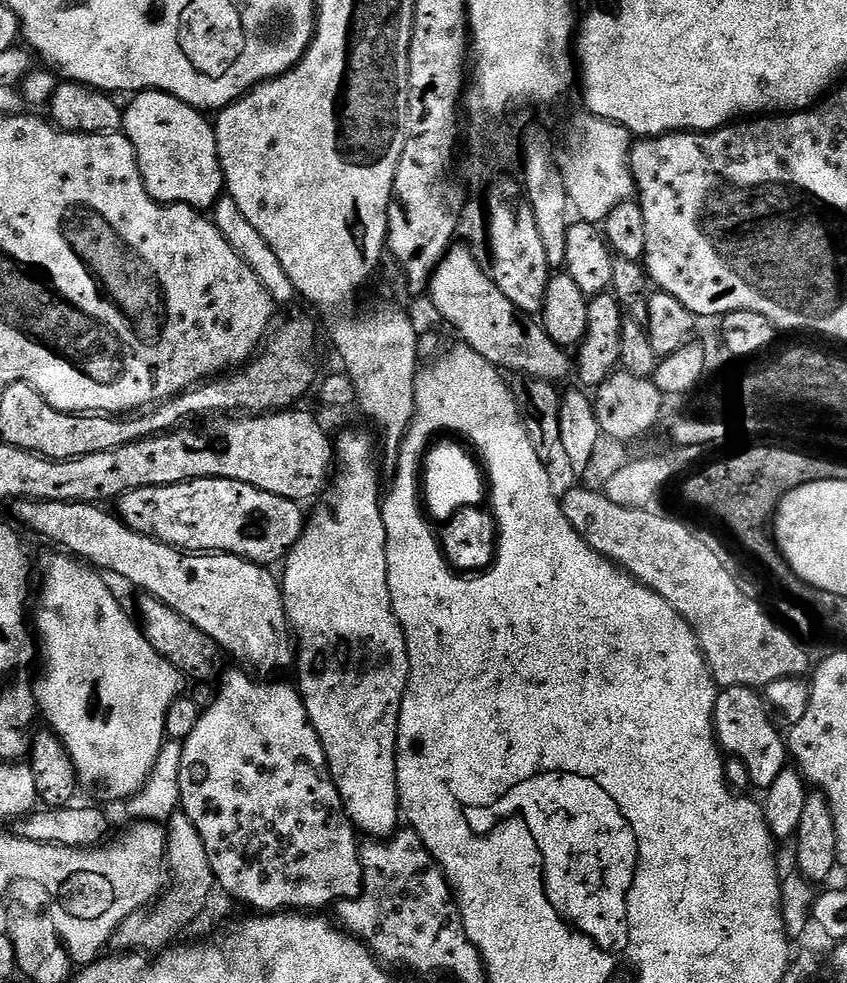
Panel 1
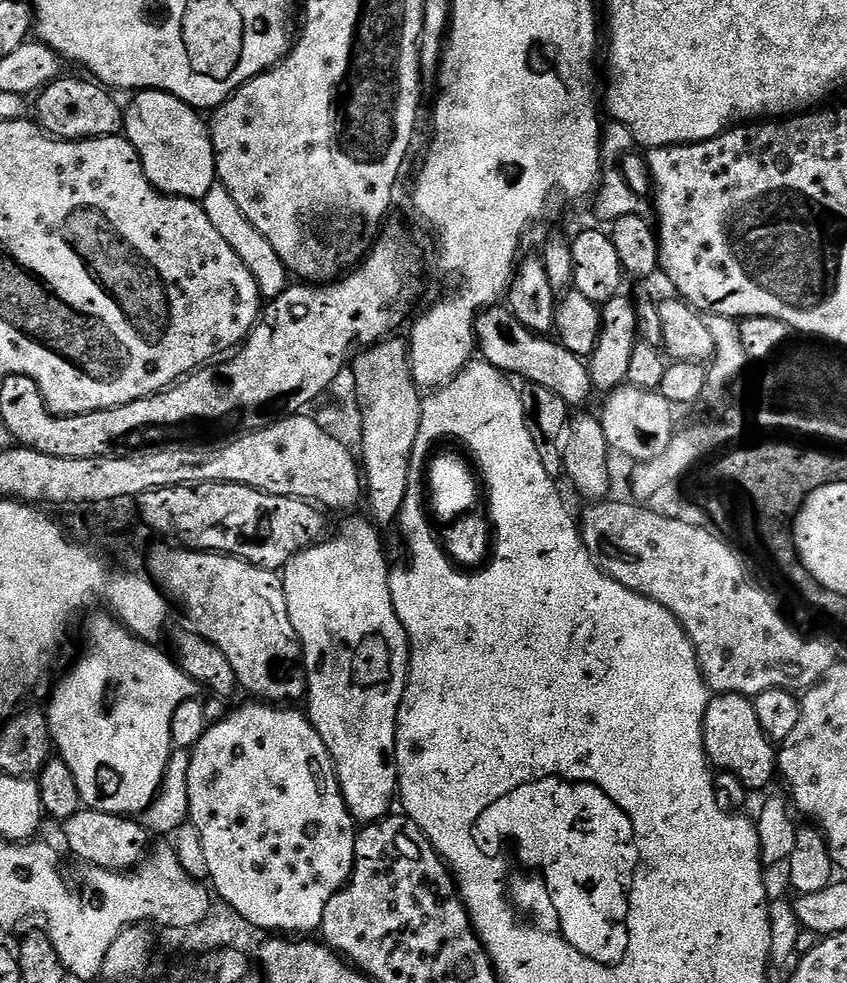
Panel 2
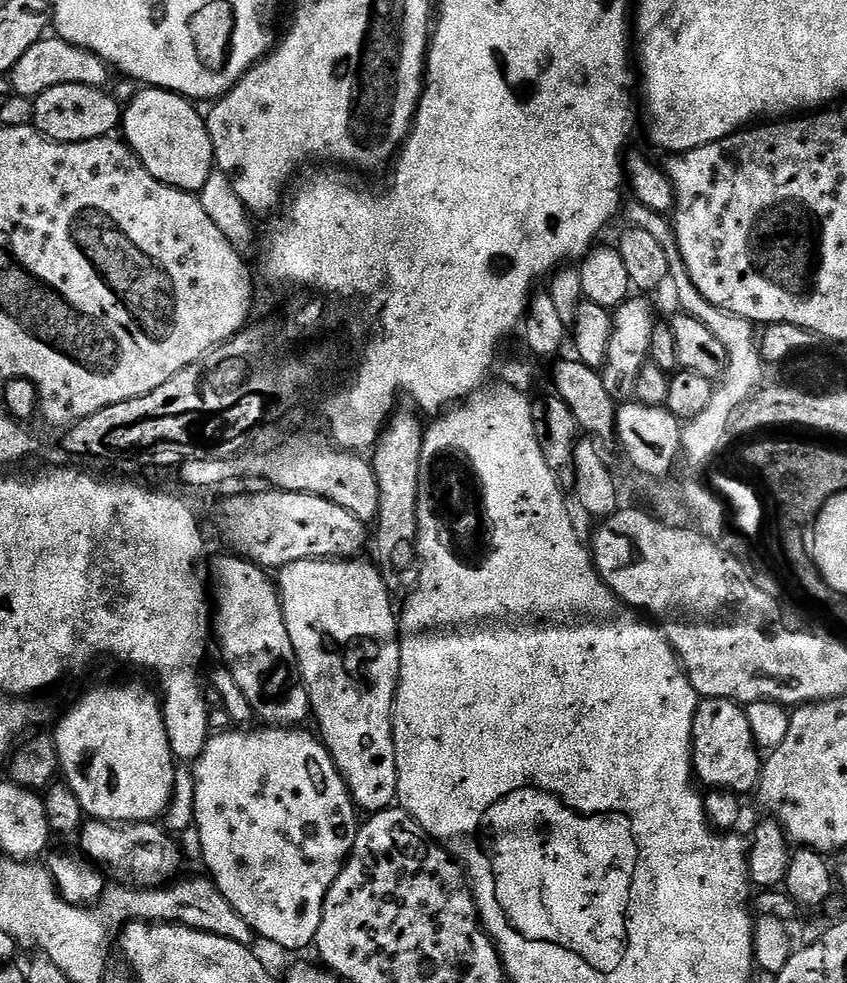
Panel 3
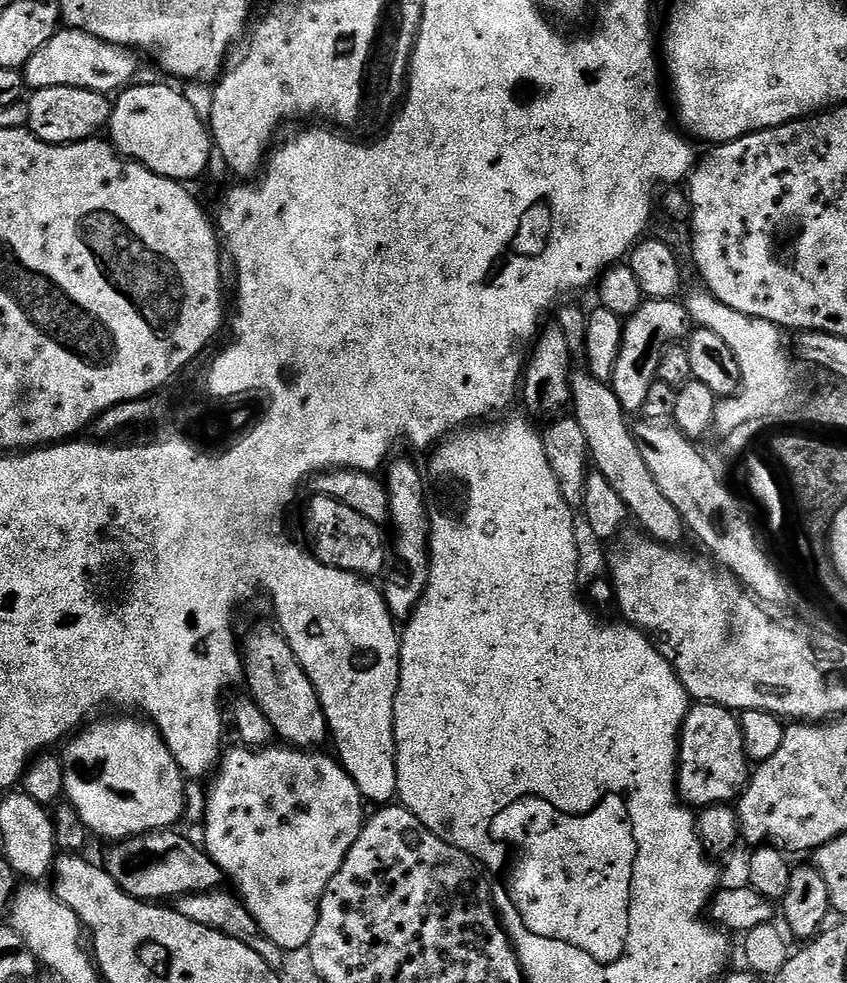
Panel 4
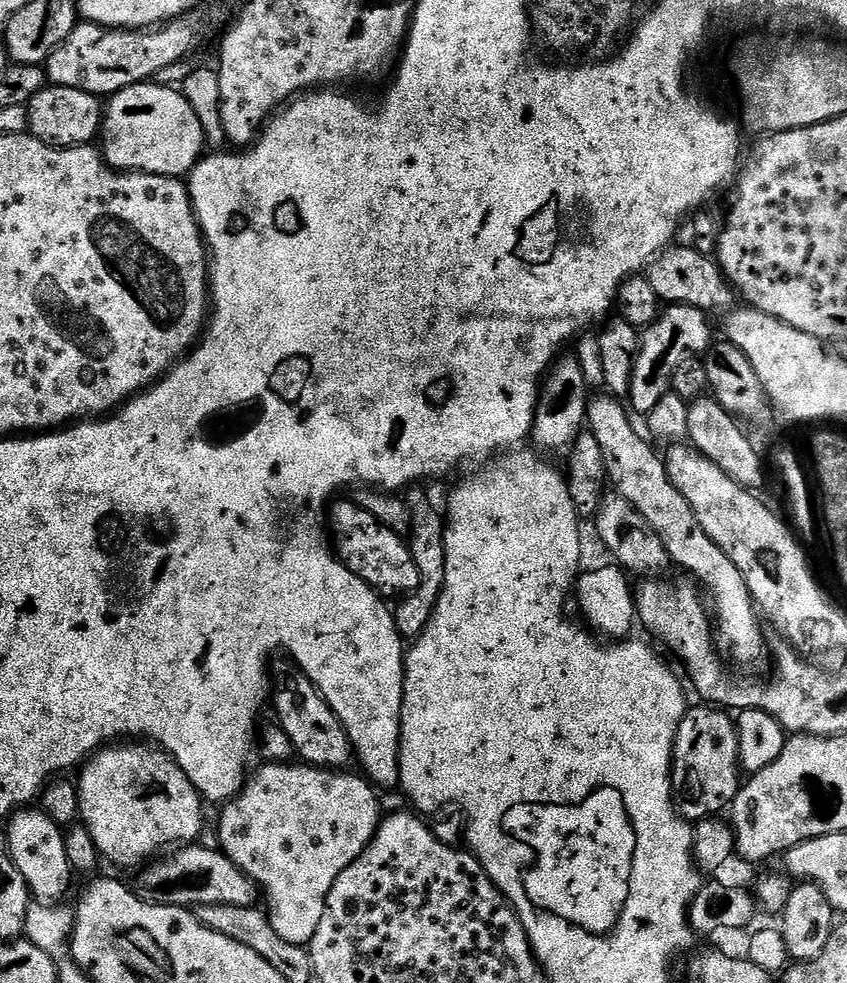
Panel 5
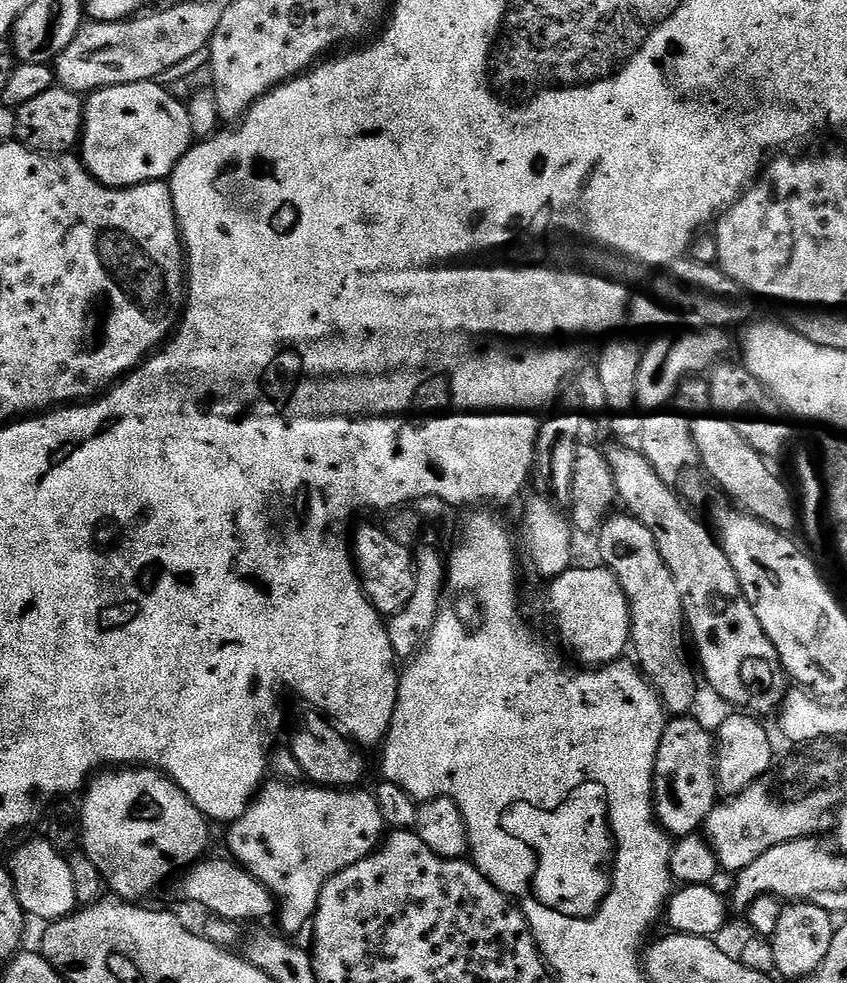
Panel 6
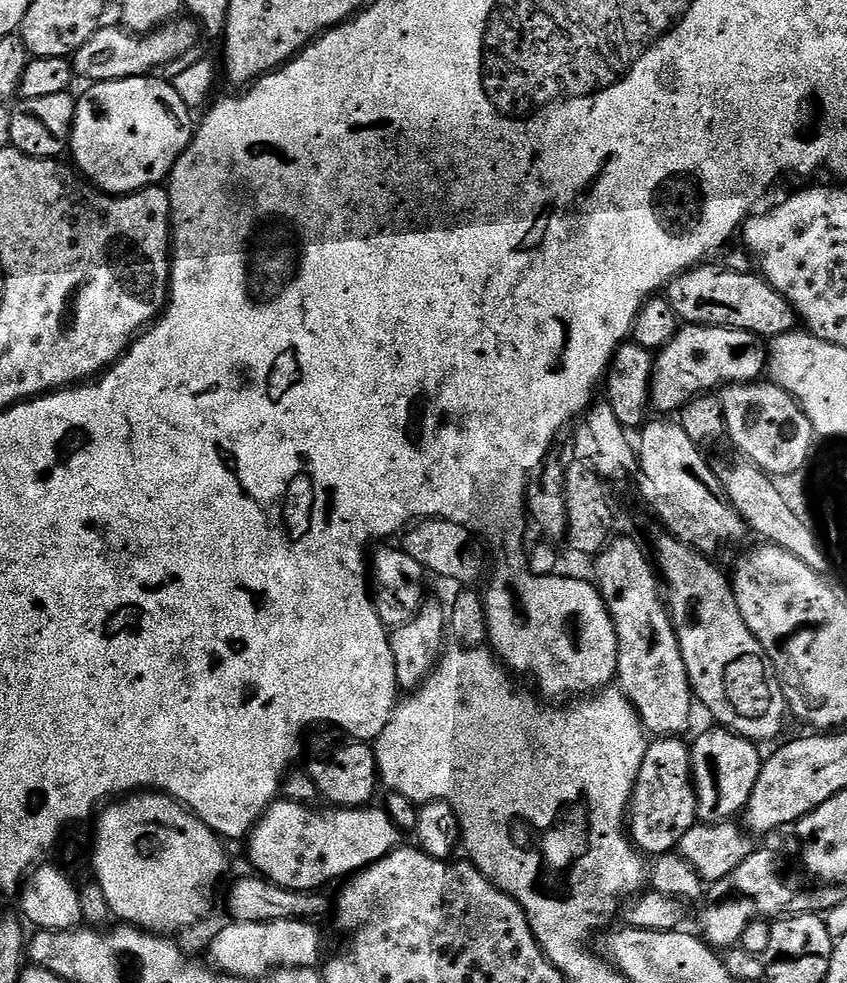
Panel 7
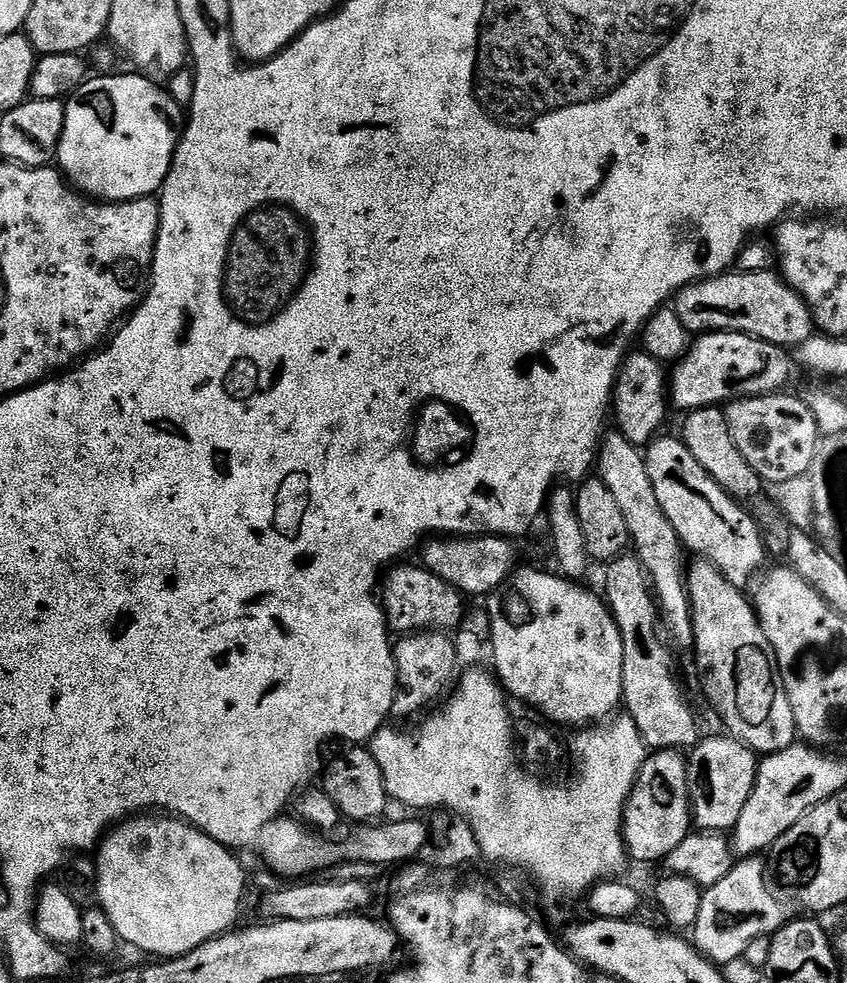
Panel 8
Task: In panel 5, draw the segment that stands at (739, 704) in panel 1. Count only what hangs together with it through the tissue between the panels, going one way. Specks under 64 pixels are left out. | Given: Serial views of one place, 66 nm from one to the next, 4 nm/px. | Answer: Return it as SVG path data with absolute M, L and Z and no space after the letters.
M704 708L685 711L672 742L672 803L675 811L688 822L707 820L720 814L718 812L723 808L725 811L742 783L741 777L736 777L738 757L735 723L727 720L723 711Z

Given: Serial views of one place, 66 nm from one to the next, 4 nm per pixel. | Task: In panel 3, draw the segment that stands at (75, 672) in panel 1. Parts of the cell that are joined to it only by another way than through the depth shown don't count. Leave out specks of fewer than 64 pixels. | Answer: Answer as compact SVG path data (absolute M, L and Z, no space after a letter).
M96 684L88 688L68 708L68 713L56 724L54 731L54 743L56 745L56 757L60 759L60 772L63 779L74 790L78 802L82 802L82 810L85 817L93 820L107 820L109 824L146 824L156 822L169 811L172 796L175 790L175 776L178 767L172 754L170 738L164 721L164 709L159 695L156 696L144 684Z

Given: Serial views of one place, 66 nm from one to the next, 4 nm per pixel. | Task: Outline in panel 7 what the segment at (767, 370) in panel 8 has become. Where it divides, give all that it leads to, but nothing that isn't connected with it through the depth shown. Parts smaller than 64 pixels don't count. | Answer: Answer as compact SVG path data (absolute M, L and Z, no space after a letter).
M684 324L674 338L655 353L652 362L651 407L660 414L676 414L694 397L712 394L721 386L759 381L769 367L769 349L761 337L744 328L715 328Z

